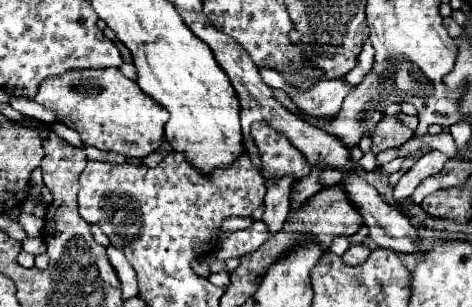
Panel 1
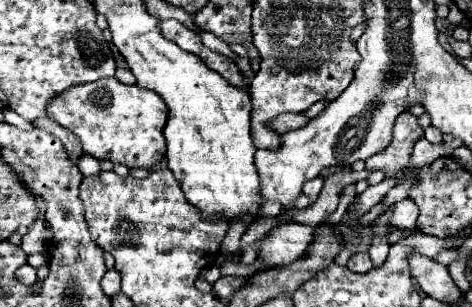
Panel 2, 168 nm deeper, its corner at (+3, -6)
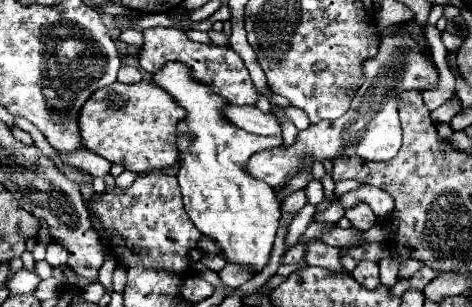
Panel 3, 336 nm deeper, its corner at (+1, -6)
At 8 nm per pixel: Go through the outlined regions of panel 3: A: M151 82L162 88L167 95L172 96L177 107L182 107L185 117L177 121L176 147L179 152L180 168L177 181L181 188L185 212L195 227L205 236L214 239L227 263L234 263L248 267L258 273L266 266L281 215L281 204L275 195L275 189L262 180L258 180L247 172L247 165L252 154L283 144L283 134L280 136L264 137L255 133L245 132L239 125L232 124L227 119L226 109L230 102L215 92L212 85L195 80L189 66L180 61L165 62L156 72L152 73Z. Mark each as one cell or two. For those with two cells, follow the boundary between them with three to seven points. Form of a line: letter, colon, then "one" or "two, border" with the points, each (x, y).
A: one

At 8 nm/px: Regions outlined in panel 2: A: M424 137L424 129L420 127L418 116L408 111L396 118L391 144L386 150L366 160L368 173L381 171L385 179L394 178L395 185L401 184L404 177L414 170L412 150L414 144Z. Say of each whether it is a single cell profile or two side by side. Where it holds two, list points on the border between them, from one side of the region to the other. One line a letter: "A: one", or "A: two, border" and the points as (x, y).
A: one

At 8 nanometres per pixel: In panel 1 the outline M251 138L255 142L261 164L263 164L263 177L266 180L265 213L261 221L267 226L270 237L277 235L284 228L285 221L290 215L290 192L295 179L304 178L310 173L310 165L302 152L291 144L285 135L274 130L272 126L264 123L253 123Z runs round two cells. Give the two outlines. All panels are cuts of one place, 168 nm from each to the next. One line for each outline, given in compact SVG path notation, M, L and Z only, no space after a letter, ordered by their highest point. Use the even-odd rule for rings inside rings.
M253 123L250 134L263 164L264 180L277 181L287 175L299 179L309 175L310 165L304 154L285 135L264 123Z
M287 175L277 181L266 181L265 213L261 221L267 226L270 237L277 235L284 228L290 215L290 192L295 181L294 176Z

